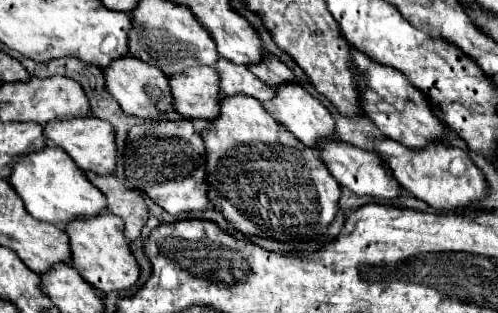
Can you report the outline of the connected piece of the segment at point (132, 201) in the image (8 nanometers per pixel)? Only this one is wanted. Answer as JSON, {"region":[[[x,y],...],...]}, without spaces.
{"region":[[[87,172],[85,176],[107,198],[107,210],[111,214],[123,218],[123,222],[125,222],[125,228],[123,228],[125,238],[129,242],[137,240],[139,234],[141,234],[143,224],[149,218],[149,212],[145,208],[143,196],[133,192],[133,190],[129,190],[129,188],[125,188],[113,174],[99,176],[95,172]]]}

